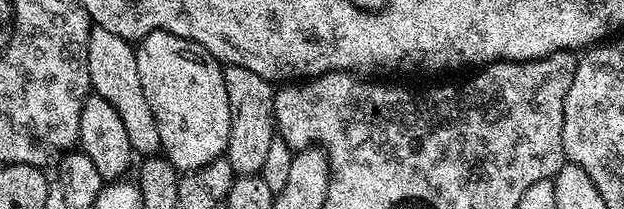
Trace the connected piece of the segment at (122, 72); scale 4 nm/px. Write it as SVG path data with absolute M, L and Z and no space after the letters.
M92 26L91 36L87 42L87 64L91 89L94 94L105 97L125 124L125 133L129 133L129 145L132 152L146 157L160 150L161 133L157 133L157 117L153 117L153 109L145 98L145 89L141 89L141 73L137 73L137 57L135 47L117 33L109 33L109 29Z

